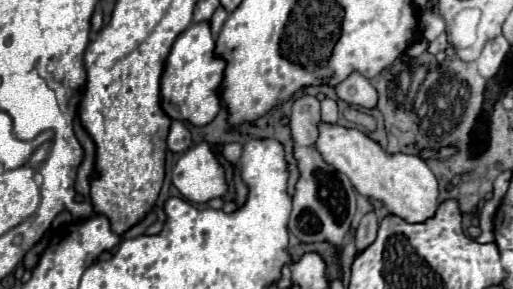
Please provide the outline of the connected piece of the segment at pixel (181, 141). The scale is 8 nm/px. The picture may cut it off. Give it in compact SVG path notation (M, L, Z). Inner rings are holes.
M174 120L170 126L170 134L168 134L168 150L170 152L184 152L190 148L190 144L192 144L190 132L186 130L186 126L182 122Z

